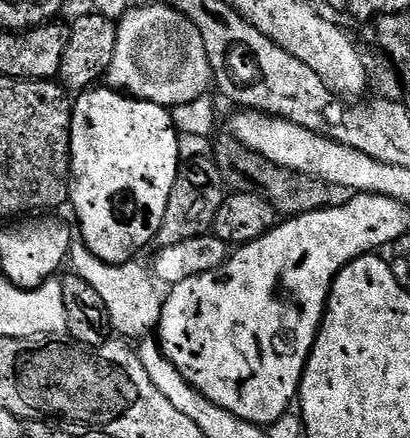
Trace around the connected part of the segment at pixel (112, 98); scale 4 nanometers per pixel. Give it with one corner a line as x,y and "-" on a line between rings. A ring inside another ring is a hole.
106,85
82,92
74,100
71,109
71,193
69,207
75,210
75,215
79,218
79,231
83,234
80,235
82,243
103,262
111,264
132,262
138,256
135,255
138,251
145,250
150,243
154,244
159,238
161,221
165,221
165,205
169,205
169,193
173,193
173,181
177,181
181,162
179,158
180,132
175,131
175,123
171,120
171,115
172,112
168,108
144,99
133,99
121,91
112,91

